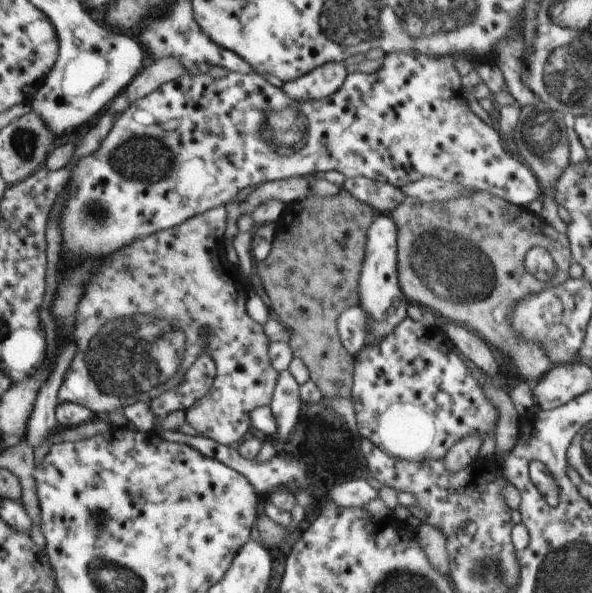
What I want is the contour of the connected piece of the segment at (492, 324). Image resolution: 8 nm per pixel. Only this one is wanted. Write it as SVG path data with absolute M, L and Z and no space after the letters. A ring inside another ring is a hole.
M470 192L458 198L453 198L444 202L425 203L418 199L405 196L404 200L394 209L387 213L393 220L396 226L396 266L399 268L399 284L400 290L403 292L409 304L423 305L427 309L431 309L432 313L436 315L441 321L451 321L465 326L468 330L475 332L479 337L493 349L493 351L505 352L508 355L509 361L511 356L514 361L514 368L518 370L521 377L524 377L530 385L535 385L538 380L543 379L545 375L549 375L549 371L553 369L554 363L547 358L547 353L540 345L526 342L524 336L517 335L512 327L512 311L513 307L523 301L529 294L537 294L539 291L553 286L554 284L563 283L569 275L567 269L571 265L571 248L567 245L567 238L565 234L557 233L555 229L551 229L549 225L541 225L545 223L543 218L536 213L530 212L527 207L519 207L511 205L508 201L500 197L488 194L487 192ZM533 246L539 246L549 251L551 259L554 263L554 274L546 280L538 280L533 276L524 266L524 259L527 256L527 251Z

